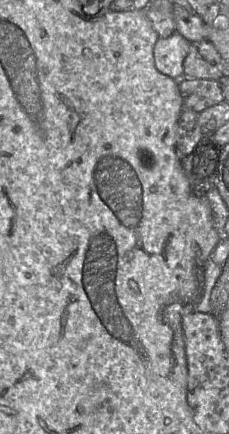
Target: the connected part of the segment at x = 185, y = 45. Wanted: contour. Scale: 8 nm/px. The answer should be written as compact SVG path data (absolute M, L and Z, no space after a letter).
M178 32L167 38L160 38L154 46L156 69L175 80L184 77L183 62L189 52L190 42Z

